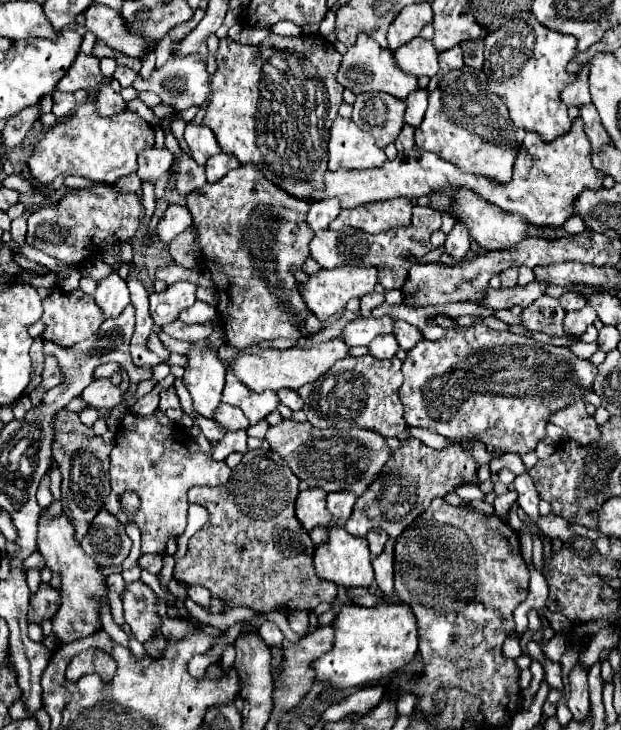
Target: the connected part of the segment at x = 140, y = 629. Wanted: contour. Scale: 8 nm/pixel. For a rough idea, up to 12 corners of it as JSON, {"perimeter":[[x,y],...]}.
{"perimeter":[[141,580],[125,584],[123,616],[139,642],[161,628],[159,598]]}

